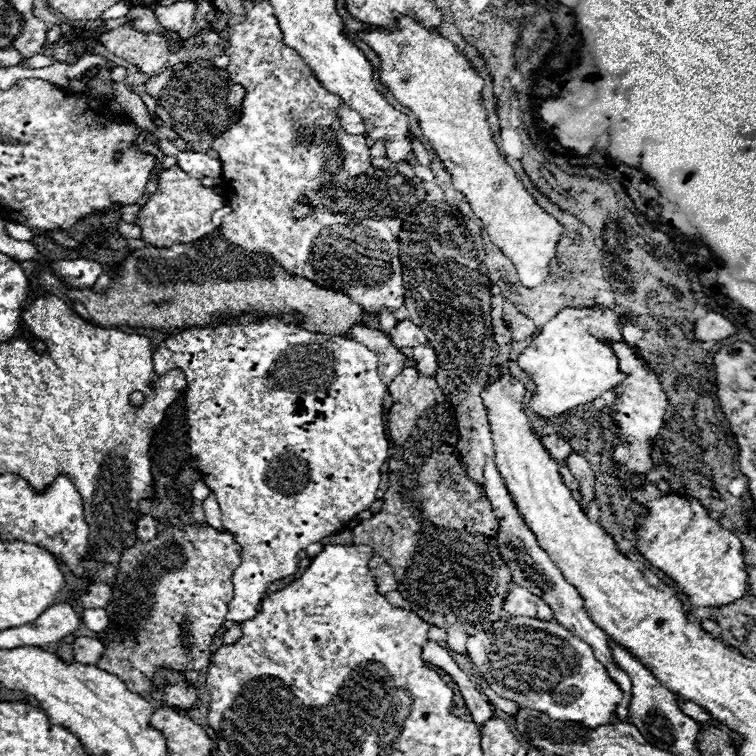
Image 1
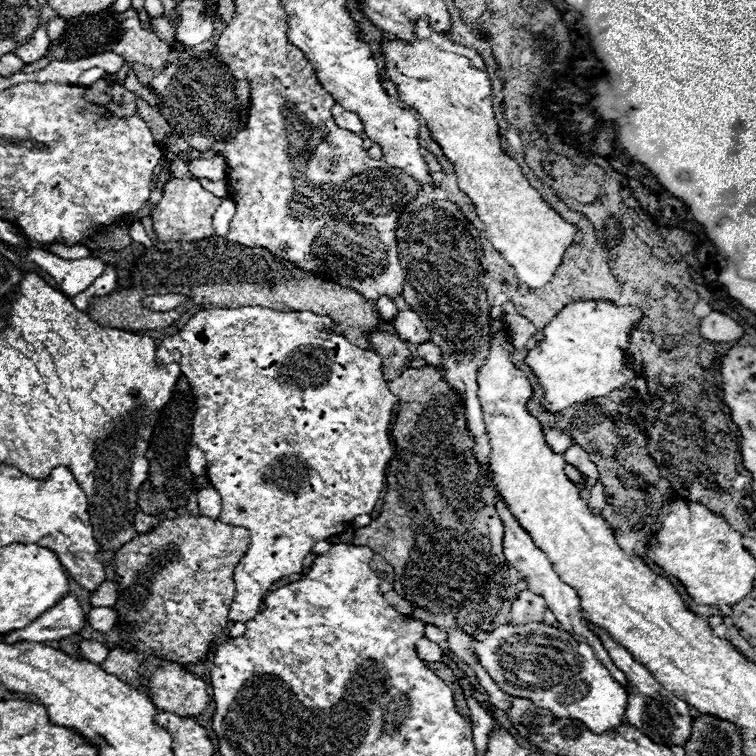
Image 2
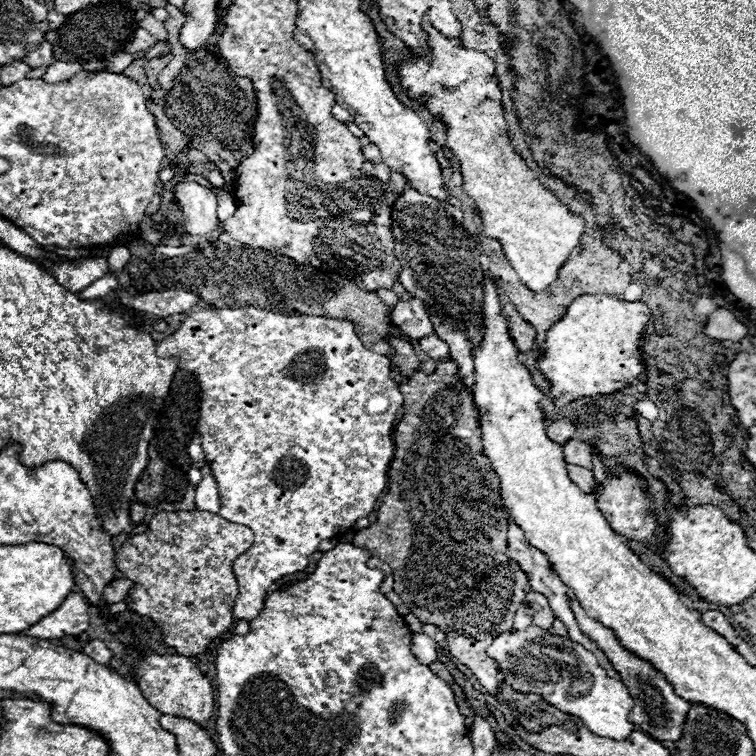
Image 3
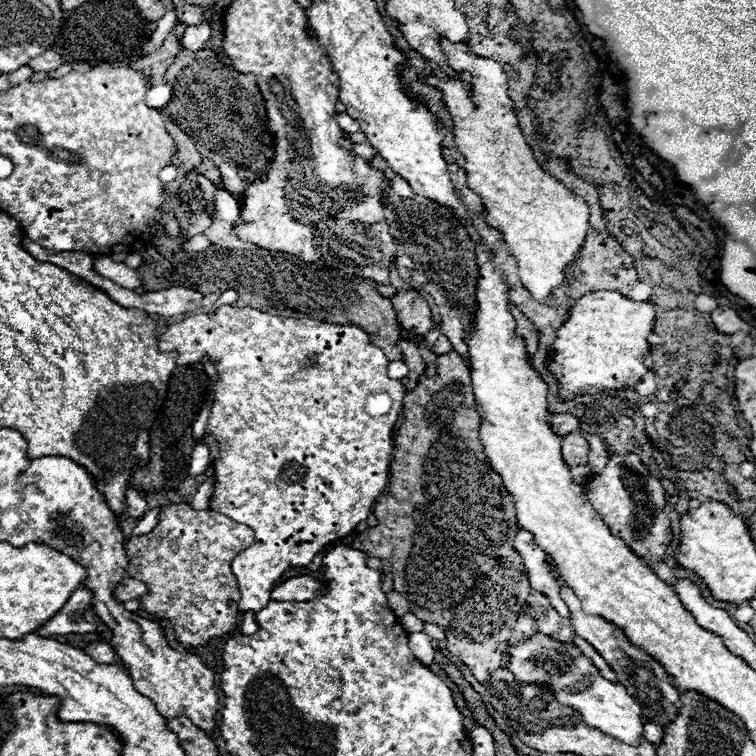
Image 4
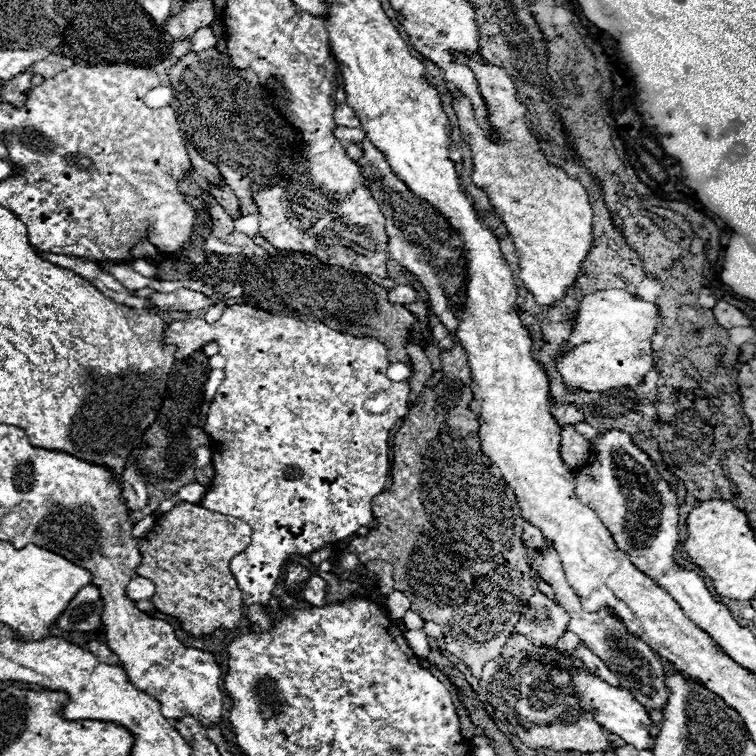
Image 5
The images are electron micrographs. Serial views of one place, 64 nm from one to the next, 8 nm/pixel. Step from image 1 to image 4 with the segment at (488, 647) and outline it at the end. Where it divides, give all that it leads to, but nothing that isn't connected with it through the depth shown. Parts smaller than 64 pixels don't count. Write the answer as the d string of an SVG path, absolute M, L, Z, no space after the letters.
M534 634L532 638L524 638L518 642L510 640L504 652L516 682L520 684L536 682L548 686L550 692L554 692L556 700L580 712L582 720L588 726L594 726L600 732L624 744L630 746L638 744L638 736L642 736L642 728L644 728L640 720L640 706L634 702L634 698L626 692L626 688L620 682L606 680L600 674L600 670L592 664L592 660L584 656L576 644L564 644L550 636Z

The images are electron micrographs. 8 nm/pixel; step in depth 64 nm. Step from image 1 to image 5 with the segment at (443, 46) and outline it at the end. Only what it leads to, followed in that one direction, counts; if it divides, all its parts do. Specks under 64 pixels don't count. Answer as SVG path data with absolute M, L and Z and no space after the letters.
M452 52L452 62L466 64L474 70L480 96L488 108L488 124L498 136L496 142L478 126L470 100L458 92L452 100L452 108L460 120L460 136L472 152L472 182L488 192L496 216L506 224L520 258L518 276L526 290L532 292L538 304L554 306L576 280L580 262L592 244L592 208L588 194L580 182L546 162L536 138L524 122L526 108L516 100L516 88L504 68L480 58L468 58L460 52Z

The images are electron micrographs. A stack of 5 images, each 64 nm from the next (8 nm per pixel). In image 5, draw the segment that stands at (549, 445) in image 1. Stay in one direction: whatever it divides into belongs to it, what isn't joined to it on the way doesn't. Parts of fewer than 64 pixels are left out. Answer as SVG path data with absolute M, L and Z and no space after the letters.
M554 406L550 408L554 420L560 424L560 426L566 426L566 424L572 424L576 426L580 420L582 420L582 414L574 408L574 406Z

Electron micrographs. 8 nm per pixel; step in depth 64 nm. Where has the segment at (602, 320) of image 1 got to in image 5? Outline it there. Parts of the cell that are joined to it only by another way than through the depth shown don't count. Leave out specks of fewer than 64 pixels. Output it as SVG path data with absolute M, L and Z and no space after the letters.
M596 290L588 294L580 302L580 308L576 310L572 332L568 340L564 340L562 344L560 360L556 360L558 374L562 376L566 388L586 390L586 392L604 392L608 388L636 386L638 382L642 382L644 374L654 368L652 366L654 350L652 350L650 338L656 332L656 322L658 322L658 306L654 302L638 300L636 296L624 290Z

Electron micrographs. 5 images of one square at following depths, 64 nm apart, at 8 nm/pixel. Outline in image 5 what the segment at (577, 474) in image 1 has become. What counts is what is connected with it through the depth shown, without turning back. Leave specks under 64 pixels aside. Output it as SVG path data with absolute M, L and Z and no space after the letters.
M566 426L562 430L560 440L560 454L564 464L568 464L572 470L586 464L588 458L588 440L574 430L574 426Z

